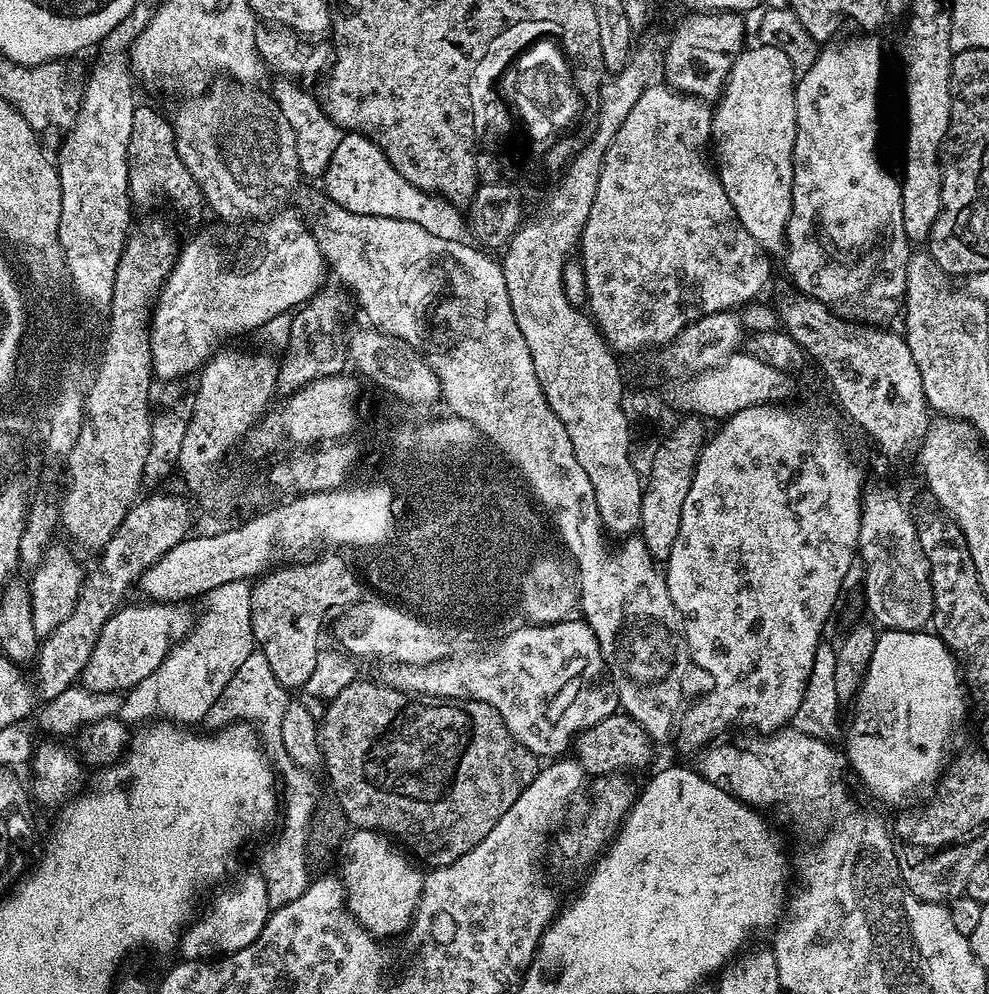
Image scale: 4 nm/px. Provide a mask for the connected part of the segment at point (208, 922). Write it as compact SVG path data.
M259 871L242 872L235 877L236 881L233 879L225 883L219 889L221 892L209 902L208 909L204 913L201 911L180 933L178 952L181 952L184 960L219 958L250 946L250 942L254 942L254 938L262 934L270 915L266 898L266 882Z

